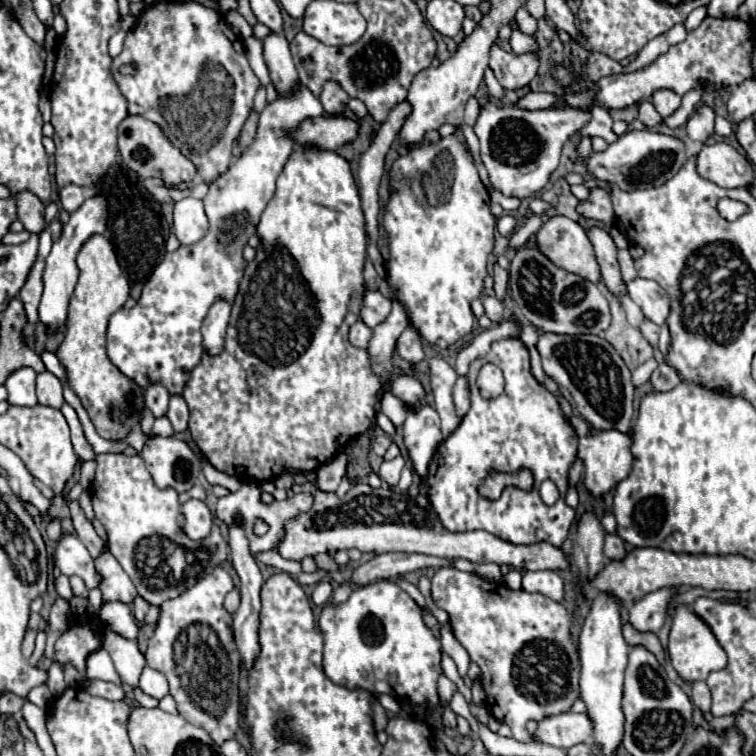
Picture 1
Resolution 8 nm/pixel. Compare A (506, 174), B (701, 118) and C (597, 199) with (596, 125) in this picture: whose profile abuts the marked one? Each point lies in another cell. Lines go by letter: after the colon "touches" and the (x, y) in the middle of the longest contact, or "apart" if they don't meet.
A: touches (585, 124)
B: apart
C: apart

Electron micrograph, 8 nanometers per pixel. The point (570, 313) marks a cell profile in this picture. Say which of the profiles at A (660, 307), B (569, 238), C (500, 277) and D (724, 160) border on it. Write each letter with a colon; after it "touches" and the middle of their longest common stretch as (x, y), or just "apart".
A: apart
B: touches (562, 268)
C: touches (508, 282)
D: apart

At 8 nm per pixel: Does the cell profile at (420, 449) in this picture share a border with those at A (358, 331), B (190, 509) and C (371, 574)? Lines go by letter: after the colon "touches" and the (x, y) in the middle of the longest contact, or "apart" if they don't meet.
A: apart
B: apart
C: apart

